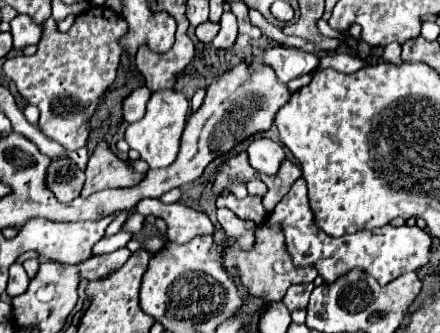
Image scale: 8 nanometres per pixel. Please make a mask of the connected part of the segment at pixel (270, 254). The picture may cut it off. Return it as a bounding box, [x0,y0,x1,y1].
[222,224,318,302]

